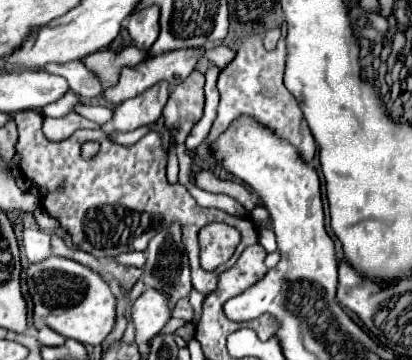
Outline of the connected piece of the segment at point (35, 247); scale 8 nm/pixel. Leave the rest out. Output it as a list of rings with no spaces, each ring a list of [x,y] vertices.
[[[23,228],[21,246],[29,262],[39,262],[51,254],[49,236],[37,228]]]

